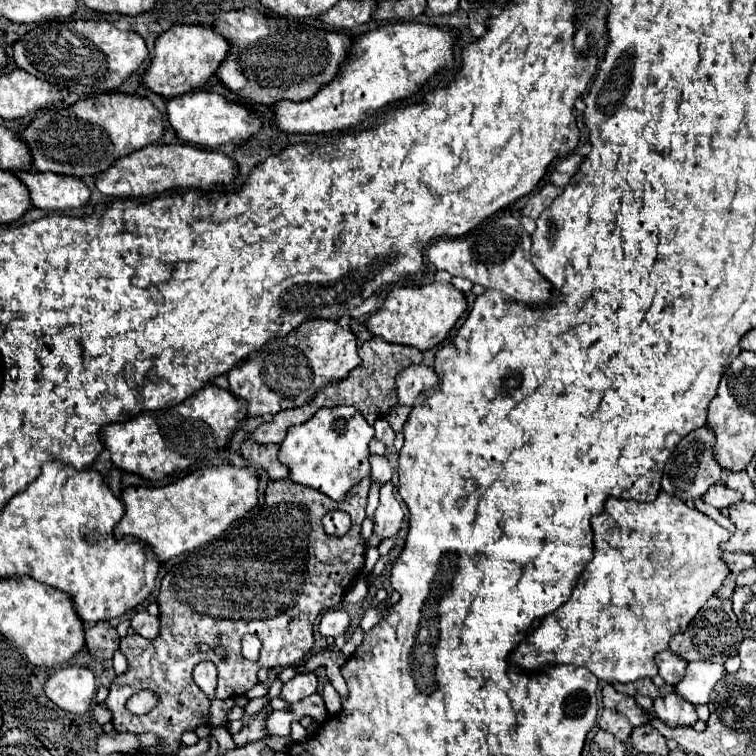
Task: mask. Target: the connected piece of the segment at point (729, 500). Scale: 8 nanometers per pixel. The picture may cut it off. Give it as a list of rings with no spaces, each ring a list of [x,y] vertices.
[[[718,482],[716,486],[712,486],[712,488],[702,496],[702,502],[710,504],[710,506],[714,506],[714,508],[718,508],[718,510],[728,508],[728,506],[740,502],[740,500],[742,500],[742,494],[730,490],[728,486],[724,486],[724,482]]]

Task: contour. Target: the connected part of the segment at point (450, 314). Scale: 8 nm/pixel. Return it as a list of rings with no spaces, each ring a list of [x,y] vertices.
[[[432,282],[422,286],[394,286],[390,289],[382,308],[370,316],[368,330],[386,342],[414,346],[418,350],[432,350],[446,340],[458,318],[466,310],[464,294],[452,284]]]

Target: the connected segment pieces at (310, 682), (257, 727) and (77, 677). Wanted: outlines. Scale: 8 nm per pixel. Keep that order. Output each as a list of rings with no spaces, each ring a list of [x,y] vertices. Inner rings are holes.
[[[296,674],[292,680],[288,680],[282,688],[282,698],[292,702],[300,702],[302,698],[314,694],[318,688],[318,680],[314,674]]]
[[[254,716],[238,734],[234,734],[234,742],[236,746],[244,746],[246,742],[254,742],[254,740],[264,740],[268,738],[268,728],[266,728],[266,718],[264,716]]]
[[[68,666],[48,676],[44,692],[58,708],[72,714],[84,714],[92,704],[96,680],[88,668]]]

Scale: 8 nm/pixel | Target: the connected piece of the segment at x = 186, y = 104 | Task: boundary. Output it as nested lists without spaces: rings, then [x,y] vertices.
[[[196,90],[196,92],[176,96],[166,102],[166,112],[168,112],[168,122],[174,128],[176,136],[182,138],[184,142],[190,142],[202,148],[216,148],[222,144],[230,144],[234,140],[246,140],[260,128],[260,122],[252,116],[248,108],[244,108],[242,104],[230,102],[224,96],[214,92]]]

